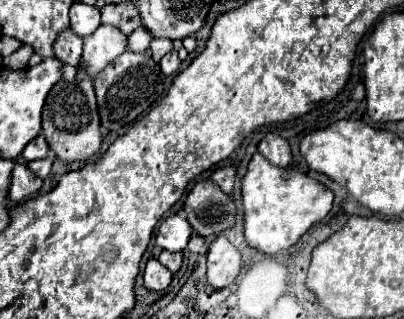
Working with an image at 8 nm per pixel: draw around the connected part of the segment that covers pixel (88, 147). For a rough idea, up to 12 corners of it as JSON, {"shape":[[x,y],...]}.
{"shape":[[59,80],[41,116],[57,158],[99,154],[93,82]]}

